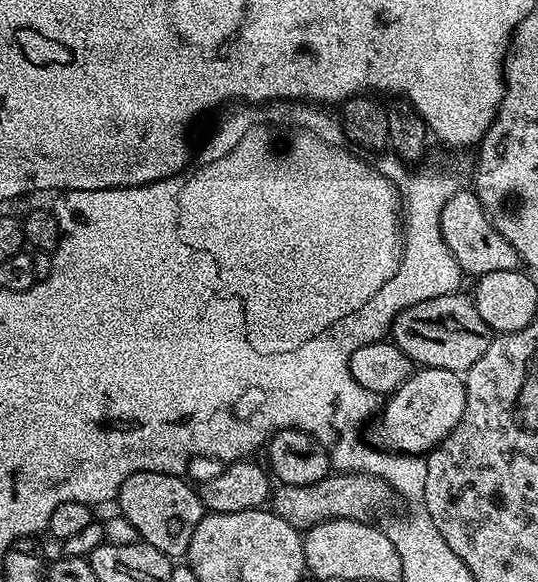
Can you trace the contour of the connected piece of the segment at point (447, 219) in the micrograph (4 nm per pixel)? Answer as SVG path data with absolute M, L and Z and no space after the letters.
M461 188L452 194L452 198L442 207L440 230L446 247L454 255L461 274L478 279L490 271L510 271L520 269L522 262L518 251L499 233L486 215L482 203L471 188Z

